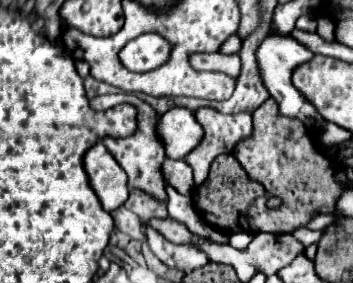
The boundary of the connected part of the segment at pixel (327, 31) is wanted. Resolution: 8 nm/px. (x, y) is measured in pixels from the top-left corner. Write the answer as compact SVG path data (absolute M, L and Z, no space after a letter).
M320 16L318 18L318 30L316 30L324 40L328 40L328 42L334 42L336 38L334 38L334 24L332 24L332 20L328 18L328 16Z

